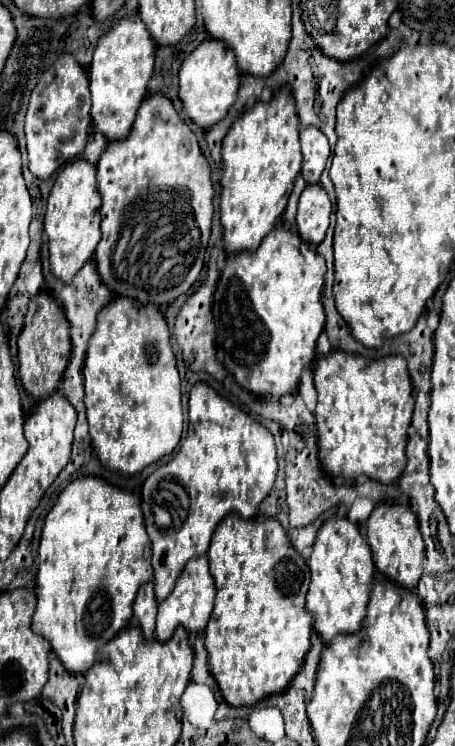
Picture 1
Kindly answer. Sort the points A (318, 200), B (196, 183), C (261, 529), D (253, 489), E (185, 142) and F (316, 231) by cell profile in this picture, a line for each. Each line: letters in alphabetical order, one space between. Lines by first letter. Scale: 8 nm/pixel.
A F
B E
C
D

